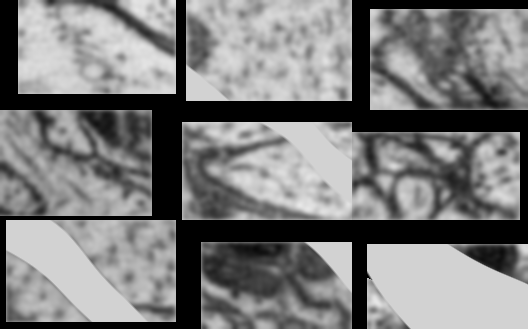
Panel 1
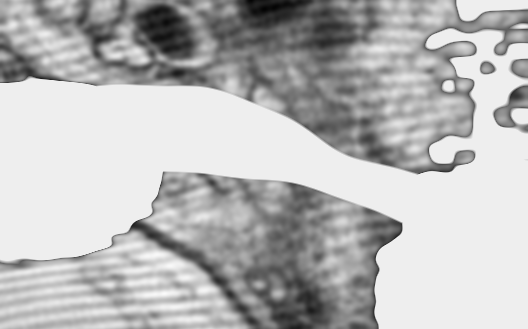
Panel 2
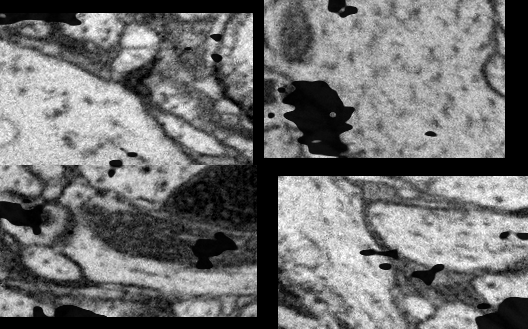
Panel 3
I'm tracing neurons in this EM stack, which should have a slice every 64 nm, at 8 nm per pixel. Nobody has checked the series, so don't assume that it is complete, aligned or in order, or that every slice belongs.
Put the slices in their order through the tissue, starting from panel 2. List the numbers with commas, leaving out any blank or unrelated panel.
2, 1, 3

